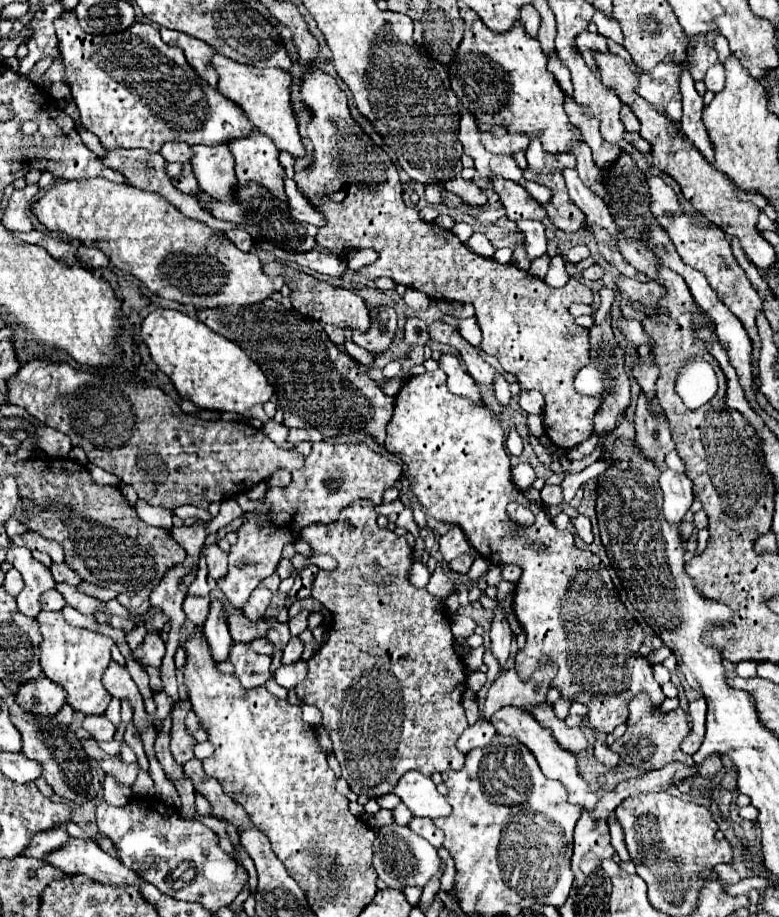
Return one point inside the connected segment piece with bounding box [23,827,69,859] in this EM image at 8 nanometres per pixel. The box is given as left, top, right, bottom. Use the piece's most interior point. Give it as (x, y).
(42, 843)

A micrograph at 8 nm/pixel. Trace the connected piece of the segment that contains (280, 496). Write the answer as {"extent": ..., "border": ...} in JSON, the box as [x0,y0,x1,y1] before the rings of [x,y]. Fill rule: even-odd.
{"extent":[217,441,401,609],"border":[[[319,441],[313,443],[311,455],[305,465],[293,471],[293,479],[287,487],[269,487],[265,503],[249,513],[243,513],[243,525],[239,527],[237,543],[229,551],[229,571],[217,581],[225,599],[241,609],[251,591],[279,567],[281,551],[287,543],[295,543],[301,537],[301,529],[309,525],[329,525],[339,519],[339,511],[365,499],[375,507],[381,505],[383,491],[393,487],[401,477],[401,463],[391,461],[385,455],[373,453],[367,445],[343,445]]]}

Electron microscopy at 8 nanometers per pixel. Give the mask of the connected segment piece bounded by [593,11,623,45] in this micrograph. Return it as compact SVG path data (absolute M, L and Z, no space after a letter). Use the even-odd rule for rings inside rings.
M597 11L595 13L595 17L593 17L593 23L597 25L597 31L603 35L603 37L609 37L609 39L613 39L615 43L623 43L623 37L621 37L621 29L619 29L619 25L611 19L607 19L607 17L601 17L601 11Z

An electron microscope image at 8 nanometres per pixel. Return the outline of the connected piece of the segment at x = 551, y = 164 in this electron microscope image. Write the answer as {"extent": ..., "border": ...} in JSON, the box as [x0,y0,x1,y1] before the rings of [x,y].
{"extent":[527,137,575,175],"border":[[[531,137],[531,145],[527,149],[527,163],[529,169],[533,173],[545,175],[545,173],[563,173],[565,169],[575,169],[575,157],[571,153],[563,153],[563,155],[551,155],[545,153],[541,147],[541,141],[537,141],[537,137]]]}

